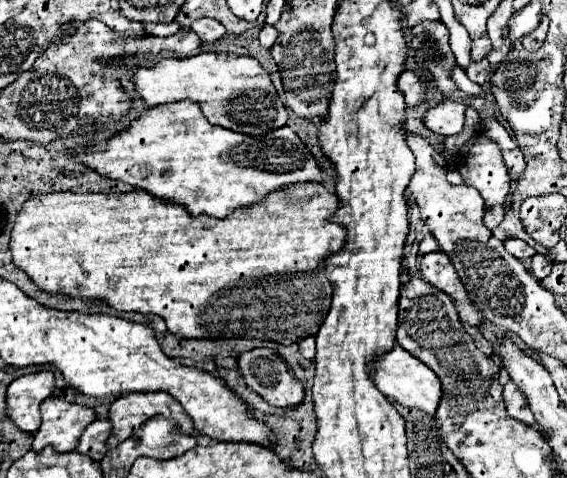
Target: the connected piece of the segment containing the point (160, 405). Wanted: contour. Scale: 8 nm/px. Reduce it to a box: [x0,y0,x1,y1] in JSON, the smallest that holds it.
[107,393,195,449]

